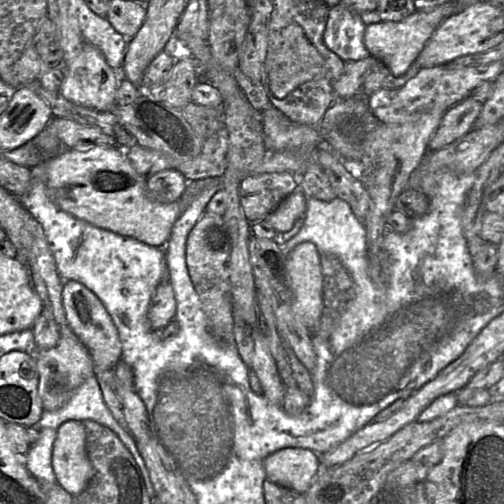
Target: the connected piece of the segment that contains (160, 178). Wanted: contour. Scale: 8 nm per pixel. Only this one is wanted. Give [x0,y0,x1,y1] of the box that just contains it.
[147,168,186,203]

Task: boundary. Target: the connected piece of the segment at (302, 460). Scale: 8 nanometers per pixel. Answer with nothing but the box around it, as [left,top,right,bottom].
[263,447,319,494]

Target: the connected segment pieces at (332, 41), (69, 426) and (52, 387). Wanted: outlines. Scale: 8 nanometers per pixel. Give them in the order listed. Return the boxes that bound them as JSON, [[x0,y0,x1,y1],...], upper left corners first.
[[323,3,371,62],[52,420,92,495],[33,324,95,411]]

